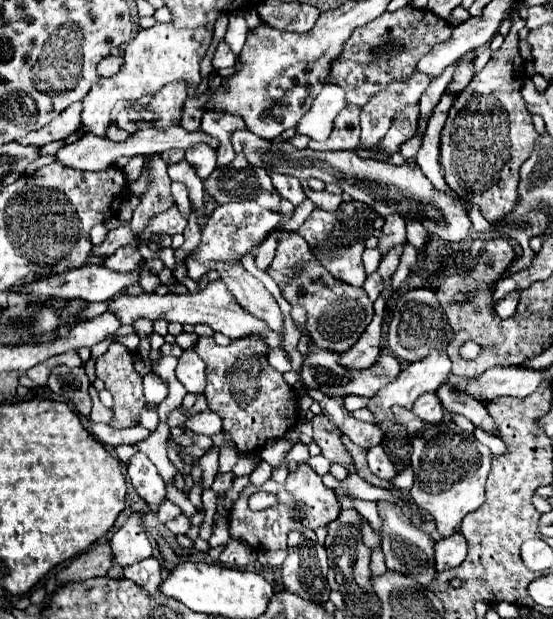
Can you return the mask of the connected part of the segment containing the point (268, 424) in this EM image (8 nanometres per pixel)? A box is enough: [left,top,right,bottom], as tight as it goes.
[195,336,297,452]

